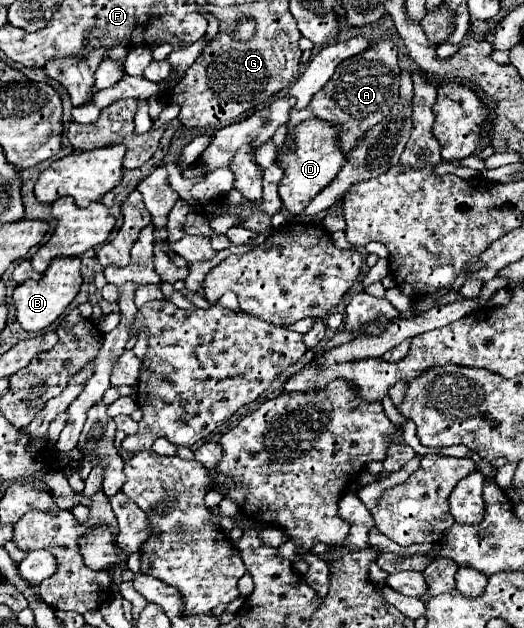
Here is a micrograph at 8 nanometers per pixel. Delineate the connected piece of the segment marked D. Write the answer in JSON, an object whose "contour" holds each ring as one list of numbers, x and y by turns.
{"contour":[[320,118,304,120,290,132,294,138,296,150,290,152,286,142,278,148,276,164,284,170,284,176,278,182,278,194,282,198,284,208,288,208,294,216,302,212,314,200,314,196,318,196,336,178,336,174,346,164,346,154,340,150,336,130,338,128,332,122,326,122]]}

